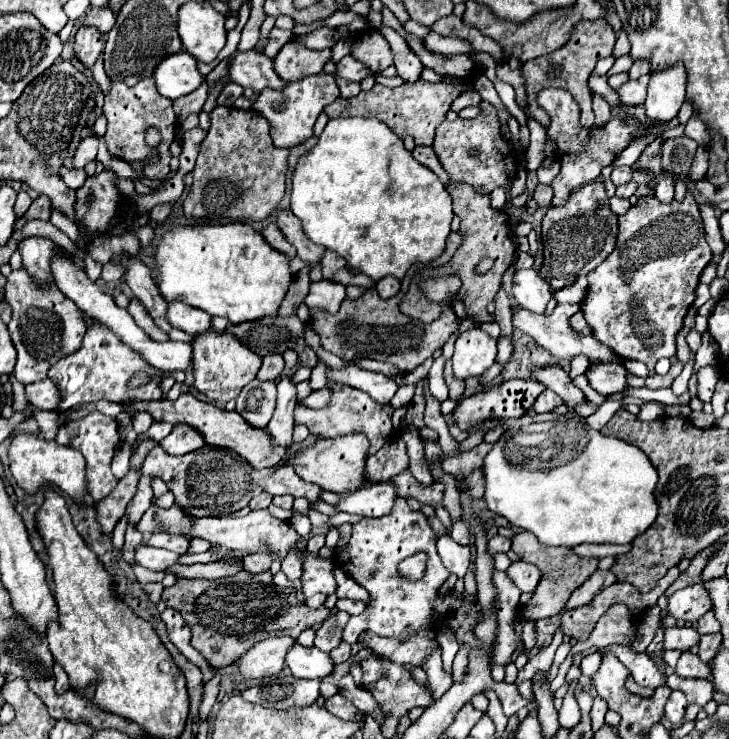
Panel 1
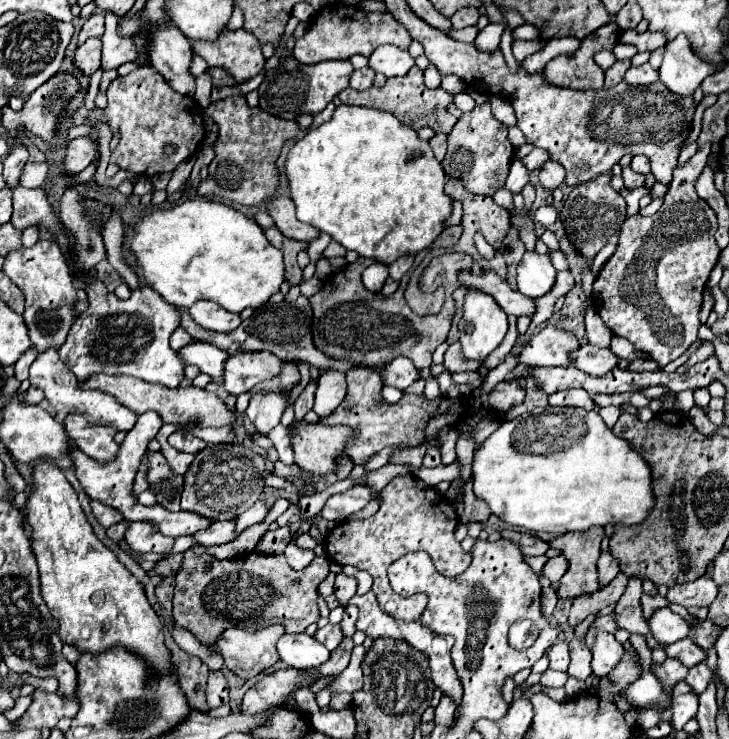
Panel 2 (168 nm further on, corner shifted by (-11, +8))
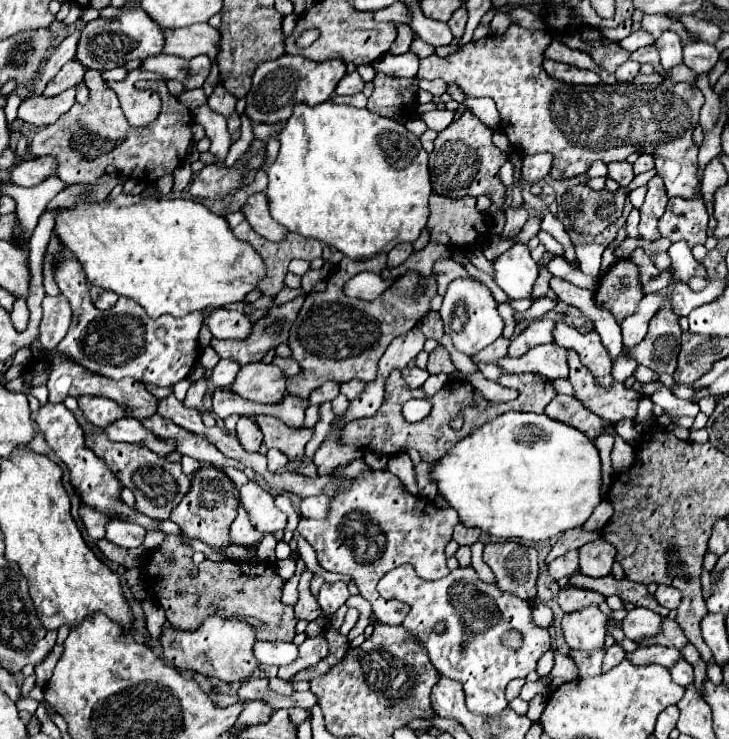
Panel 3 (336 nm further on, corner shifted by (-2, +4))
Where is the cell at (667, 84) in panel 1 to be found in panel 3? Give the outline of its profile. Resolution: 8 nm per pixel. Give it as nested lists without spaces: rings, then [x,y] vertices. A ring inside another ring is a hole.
[[[663,32],[661,38],[655,40],[655,46],[661,56],[661,66],[665,72],[669,72],[673,66],[683,64],[683,54],[681,54],[681,40],[675,32]]]

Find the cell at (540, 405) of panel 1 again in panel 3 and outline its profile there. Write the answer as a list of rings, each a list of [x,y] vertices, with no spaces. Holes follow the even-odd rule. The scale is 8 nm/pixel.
[[[557,394],[547,404],[545,414],[549,418],[555,418],[559,422],[571,424],[571,426],[587,432],[591,436],[591,440],[595,440],[595,436],[599,434],[599,430],[607,424],[605,420],[599,420],[599,416],[595,416],[583,404],[579,404],[579,400],[575,400],[575,396],[565,396],[565,394]]]

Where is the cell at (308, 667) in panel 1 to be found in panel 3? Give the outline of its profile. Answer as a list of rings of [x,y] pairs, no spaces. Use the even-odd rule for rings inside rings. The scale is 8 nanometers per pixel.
[[[255,642],[255,658],[267,666],[287,666],[297,660],[299,648],[293,642]]]

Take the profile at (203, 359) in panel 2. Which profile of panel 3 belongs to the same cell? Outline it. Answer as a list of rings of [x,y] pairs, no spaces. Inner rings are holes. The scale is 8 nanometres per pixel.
[[[219,360],[219,362],[215,364],[215,368],[211,370],[209,380],[211,380],[211,384],[217,386],[217,388],[227,388],[227,386],[231,386],[231,380],[235,380],[239,368],[241,368],[241,366],[235,364],[235,362],[231,362],[231,360]]]

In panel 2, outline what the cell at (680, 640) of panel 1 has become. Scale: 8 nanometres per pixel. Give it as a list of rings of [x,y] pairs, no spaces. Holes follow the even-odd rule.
[[[670,608],[656,610],[648,620],[648,628],[660,644],[672,644],[688,636],[688,622],[674,614]]]

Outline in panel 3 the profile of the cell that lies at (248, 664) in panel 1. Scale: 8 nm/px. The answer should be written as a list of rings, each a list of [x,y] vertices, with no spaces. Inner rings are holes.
[[[211,616],[195,632],[183,632],[169,626],[165,634],[159,638],[159,642],[163,646],[161,658],[167,664],[173,664],[179,670],[195,670],[203,676],[219,678],[221,682],[241,682],[249,678],[253,670],[257,670],[259,666],[253,654],[255,628],[235,618],[223,620],[219,616]]]

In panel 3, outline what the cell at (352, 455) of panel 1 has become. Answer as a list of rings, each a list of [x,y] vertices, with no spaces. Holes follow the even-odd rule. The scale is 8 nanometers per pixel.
[[[255,416],[263,432],[263,444],[267,448],[281,450],[291,462],[299,462],[305,458],[305,444],[311,440],[311,428],[289,428],[279,418],[273,416]]]

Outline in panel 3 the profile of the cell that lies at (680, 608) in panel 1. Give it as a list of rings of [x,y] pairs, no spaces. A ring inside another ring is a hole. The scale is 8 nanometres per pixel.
[[[661,584],[661,586],[657,588],[655,598],[657,598],[657,602],[659,602],[661,606],[665,606],[665,608],[669,608],[669,610],[673,610],[673,608],[677,608],[677,606],[681,604],[681,592],[679,592],[677,588],[665,586],[665,584]]]

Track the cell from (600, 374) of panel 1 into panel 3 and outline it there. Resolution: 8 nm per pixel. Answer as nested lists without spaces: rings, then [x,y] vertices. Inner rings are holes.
[[[547,344],[539,346],[533,352],[527,352],[521,358],[503,358],[497,362],[505,372],[509,374],[523,374],[523,372],[533,372],[533,374],[543,374],[551,380],[555,378],[567,378],[569,376],[569,364],[567,364],[567,348],[557,346],[557,344]]]

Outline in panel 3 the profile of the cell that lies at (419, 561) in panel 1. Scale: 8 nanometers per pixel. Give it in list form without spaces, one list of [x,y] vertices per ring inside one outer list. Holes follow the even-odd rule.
[[[403,564],[389,570],[379,580],[377,590],[387,600],[407,602],[411,606],[411,612],[403,620],[405,630],[425,646],[439,674],[463,684],[465,704],[473,714],[497,716],[505,710],[507,682],[525,678],[535,670],[537,660],[551,648],[549,632],[533,622],[531,604],[501,590],[497,582],[483,582],[473,566],[459,566],[445,578],[429,582],[423,580],[411,564]],[[437,624],[445,624],[445,632],[435,632]],[[509,628],[517,628],[523,634],[523,646],[519,650],[501,646],[501,636]]]

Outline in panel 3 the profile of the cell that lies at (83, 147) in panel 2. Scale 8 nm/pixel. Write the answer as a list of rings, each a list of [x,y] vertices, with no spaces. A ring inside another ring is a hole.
[[[43,156],[33,160],[19,160],[11,170],[11,182],[17,186],[37,186],[57,170],[55,156]]]

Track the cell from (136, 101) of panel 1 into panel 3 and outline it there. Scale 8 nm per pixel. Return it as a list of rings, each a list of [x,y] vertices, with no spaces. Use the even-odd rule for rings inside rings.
[[[87,70],[85,84],[91,90],[91,98],[85,106],[75,104],[69,112],[65,112],[55,124],[43,128],[31,142],[29,152],[31,156],[45,156],[53,154],[59,160],[57,176],[67,184],[81,184],[81,186],[95,186],[97,180],[103,176],[107,166],[115,166],[125,178],[139,180],[145,184],[155,182],[165,174],[173,174],[177,166],[185,162],[187,148],[191,146],[191,124],[193,116],[191,110],[185,108],[175,96],[169,94],[165,82],[137,82],[137,90],[153,90],[161,96],[161,112],[159,116],[143,126],[135,128],[127,122],[117,94],[103,86],[101,74],[95,70]]]

